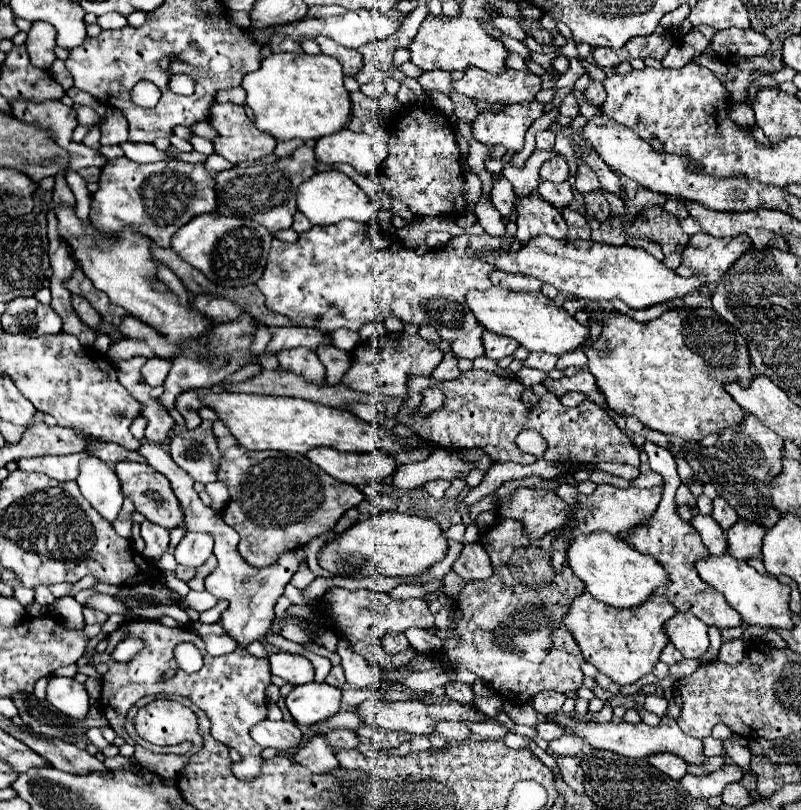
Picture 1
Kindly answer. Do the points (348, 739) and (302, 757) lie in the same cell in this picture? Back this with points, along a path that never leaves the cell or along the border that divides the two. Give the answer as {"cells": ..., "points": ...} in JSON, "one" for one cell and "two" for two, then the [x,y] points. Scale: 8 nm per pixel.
{"cells":"two","points":[[324,734],[328,747],[332,749],[332,751],[336,754]]}

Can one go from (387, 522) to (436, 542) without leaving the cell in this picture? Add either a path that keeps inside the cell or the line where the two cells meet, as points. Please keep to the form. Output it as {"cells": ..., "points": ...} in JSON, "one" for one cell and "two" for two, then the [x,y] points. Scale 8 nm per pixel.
{"cells":"one","points":[[425,535]]}

